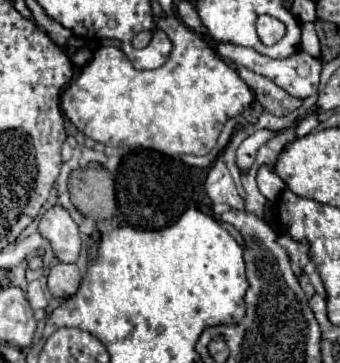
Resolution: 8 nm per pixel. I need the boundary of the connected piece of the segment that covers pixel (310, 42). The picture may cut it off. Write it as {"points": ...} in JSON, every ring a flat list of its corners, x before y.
{"points":[[302,22,300,26,302,26,302,42,300,42,300,48,304,52,308,52,310,56,320,58,320,42,318,42,318,34,314,30,314,24]]}

